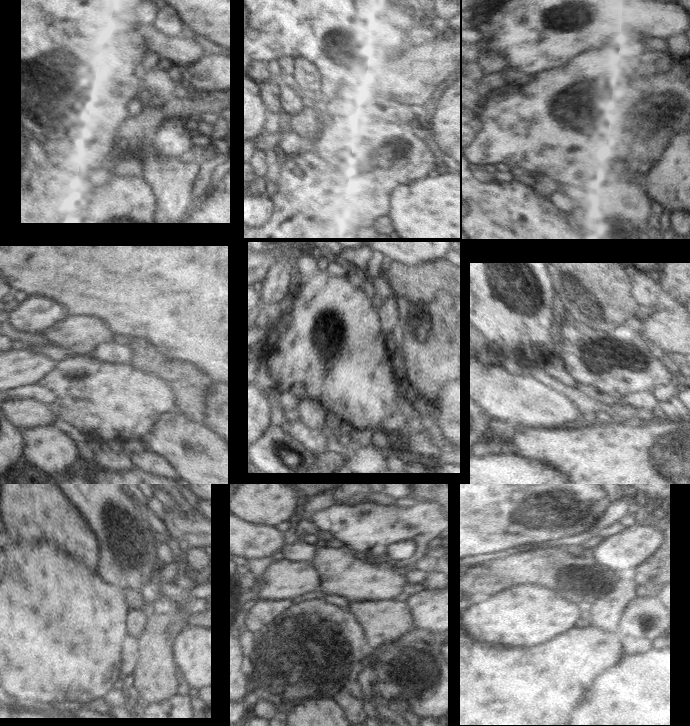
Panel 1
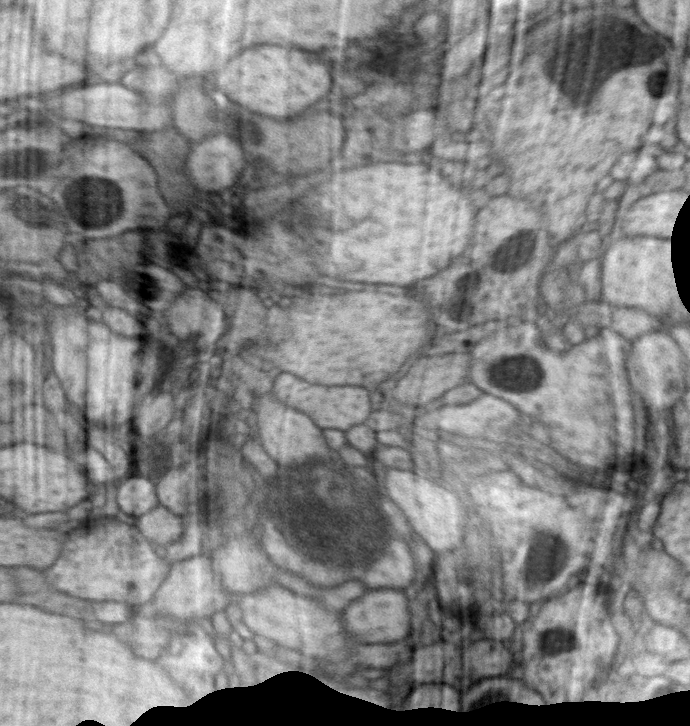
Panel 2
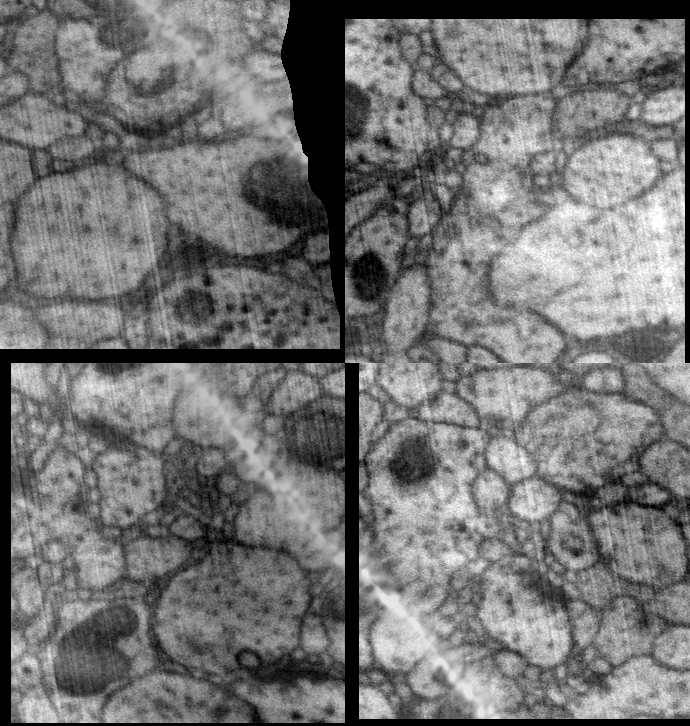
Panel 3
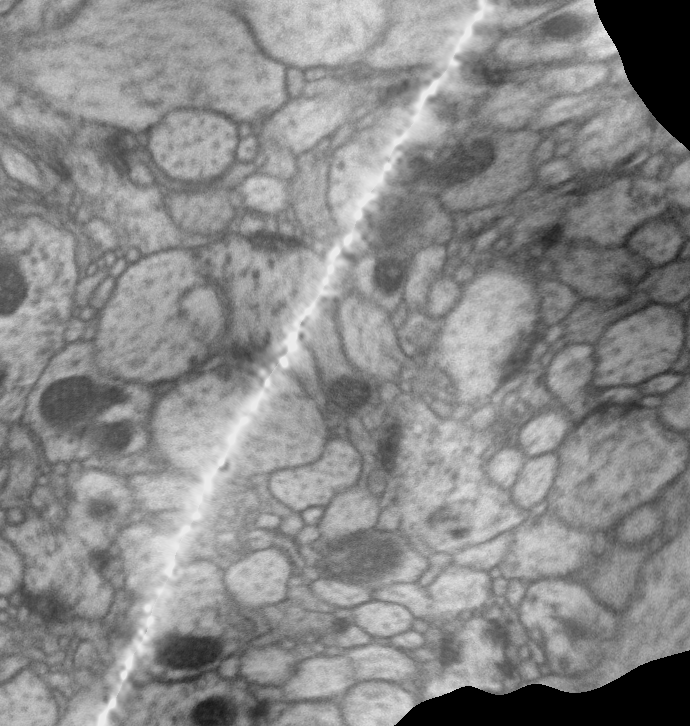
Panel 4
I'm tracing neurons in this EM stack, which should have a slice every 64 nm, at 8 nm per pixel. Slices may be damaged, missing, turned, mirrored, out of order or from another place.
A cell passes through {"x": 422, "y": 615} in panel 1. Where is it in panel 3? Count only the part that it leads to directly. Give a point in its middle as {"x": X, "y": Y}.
{"x": 501, "y": 397}

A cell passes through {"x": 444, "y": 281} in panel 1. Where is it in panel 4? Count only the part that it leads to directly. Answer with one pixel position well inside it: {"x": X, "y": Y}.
{"x": 582, "y": 324}

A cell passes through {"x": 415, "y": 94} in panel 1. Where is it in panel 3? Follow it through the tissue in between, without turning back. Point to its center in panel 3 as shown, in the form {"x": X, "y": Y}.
{"x": 143, "y": 558}

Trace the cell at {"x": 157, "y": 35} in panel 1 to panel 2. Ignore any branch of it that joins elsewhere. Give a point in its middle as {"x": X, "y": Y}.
{"x": 478, "y": 152}

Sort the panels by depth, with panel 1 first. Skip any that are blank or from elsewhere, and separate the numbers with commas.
1, 2, 4, 3

